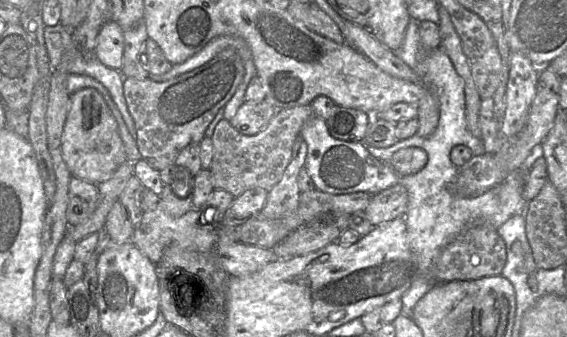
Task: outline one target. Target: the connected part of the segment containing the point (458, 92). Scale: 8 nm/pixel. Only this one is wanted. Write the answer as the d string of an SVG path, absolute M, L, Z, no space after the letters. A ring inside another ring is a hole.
M410 19L404 40L394 52L419 74L421 83L438 97L440 103L438 126L430 136L421 137L415 134L385 148L362 142L374 157L387 162L389 165L393 154L402 148L418 147L425 150L428 156L427 164L419 172L400 176L400 183L405 187L408 194L408 205L405 214L407 240L411 251L418 258L416 276L401 298L402 313L412 319L416 303L438 283L433 278L433 266L442 250L471 221L487 219L498 229L512 216L523 214L527 201L522 196L522 186L530 169L529 161L518 171L512 171L502 183L475 197L455 196L449 191L448 185L456 180L459 169L450 159L451 149L455 145L462 144L470 148L473 156L483 155L486 151L482 139L472 135L468 129L465 115L463 79L457 73L448 54L441 47L428 53L423 53L419 35L419 22L415 19Z

